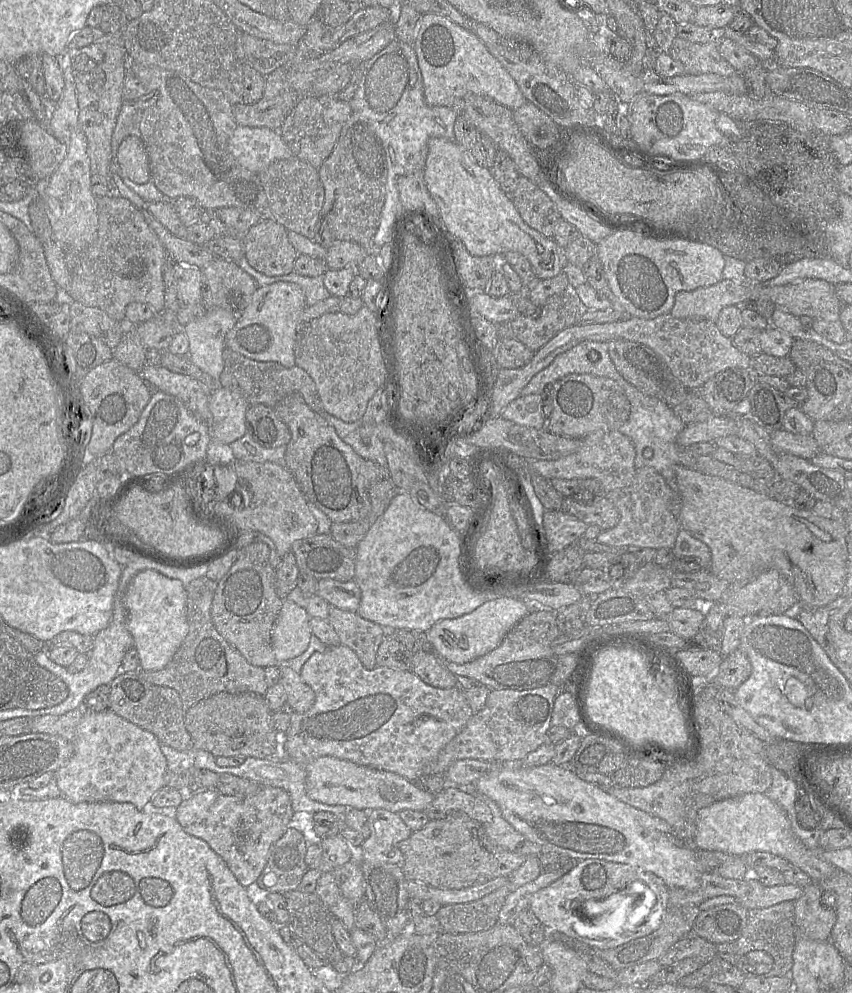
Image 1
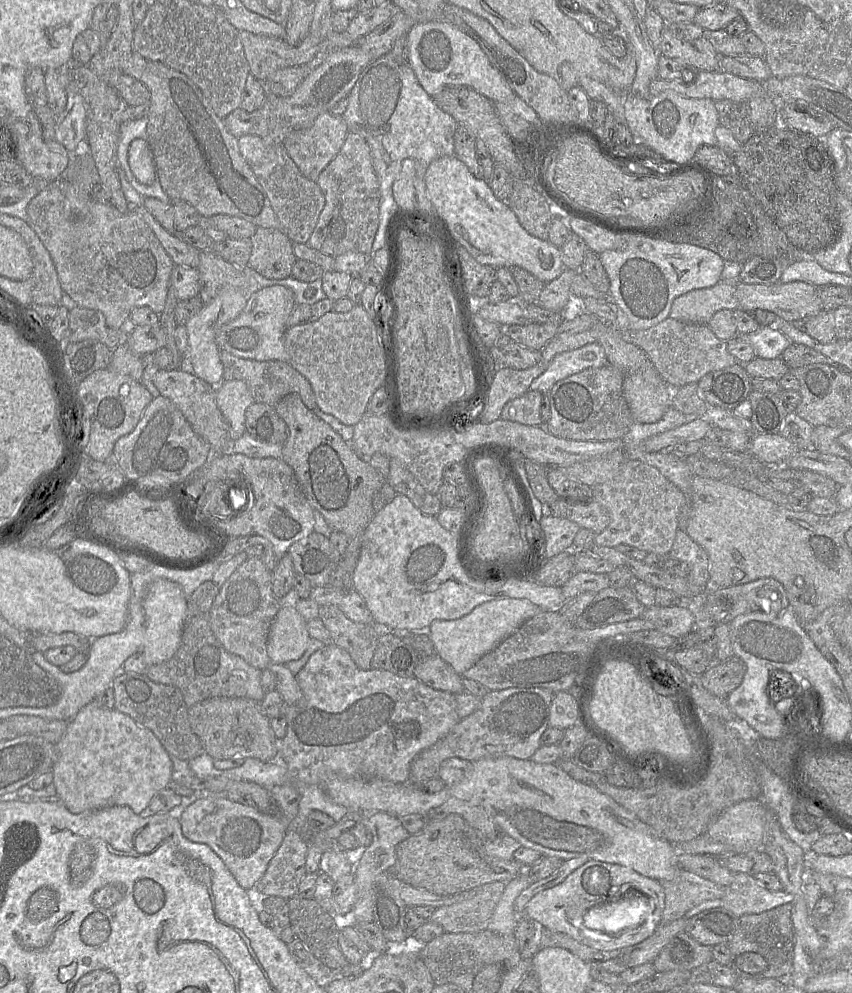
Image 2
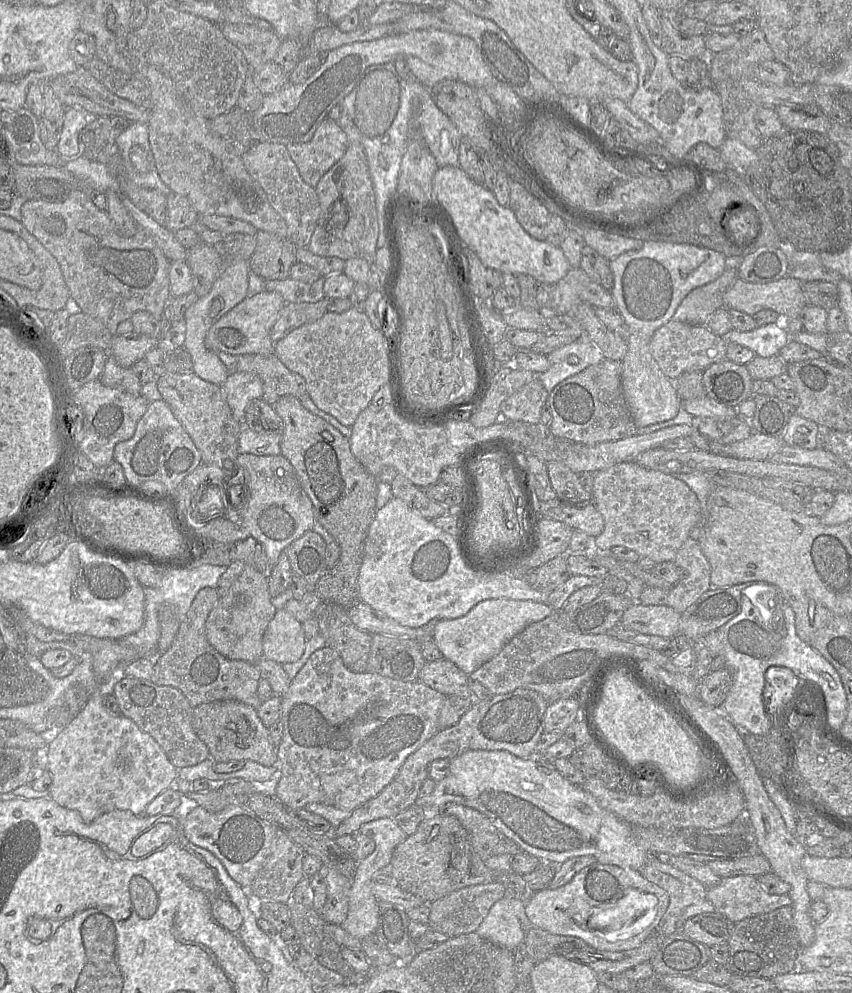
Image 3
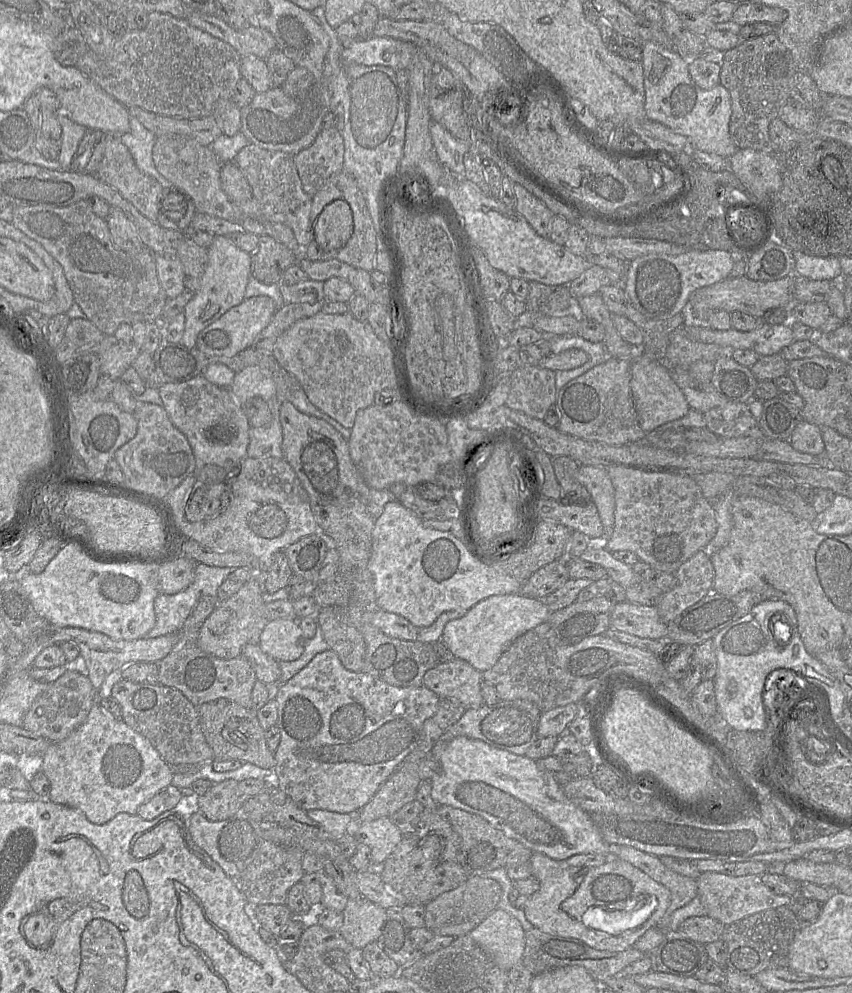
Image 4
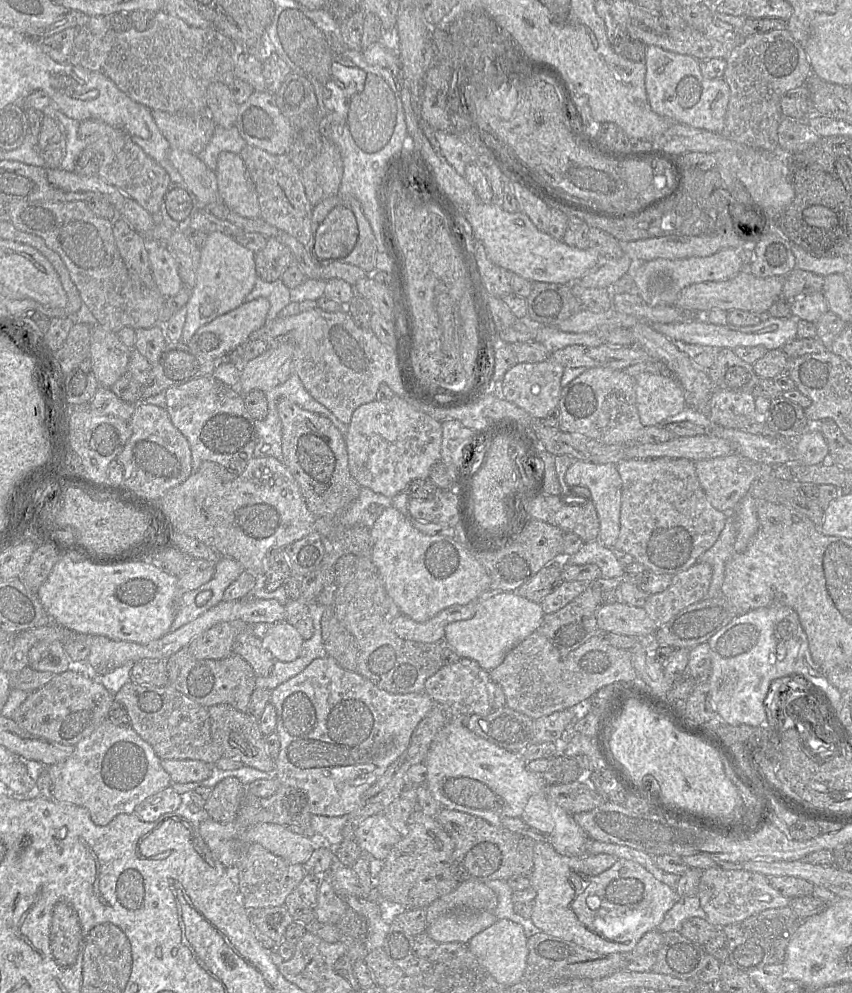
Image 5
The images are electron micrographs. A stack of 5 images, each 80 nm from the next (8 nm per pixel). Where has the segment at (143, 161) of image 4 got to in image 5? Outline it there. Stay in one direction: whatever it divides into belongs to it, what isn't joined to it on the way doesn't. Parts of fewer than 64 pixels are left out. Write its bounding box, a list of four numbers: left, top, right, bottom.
[131,103,183,183]

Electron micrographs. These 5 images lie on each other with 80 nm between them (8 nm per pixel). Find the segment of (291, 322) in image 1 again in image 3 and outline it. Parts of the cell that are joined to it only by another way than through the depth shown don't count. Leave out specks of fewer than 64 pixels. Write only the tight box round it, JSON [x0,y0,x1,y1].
[204,291,286,355]

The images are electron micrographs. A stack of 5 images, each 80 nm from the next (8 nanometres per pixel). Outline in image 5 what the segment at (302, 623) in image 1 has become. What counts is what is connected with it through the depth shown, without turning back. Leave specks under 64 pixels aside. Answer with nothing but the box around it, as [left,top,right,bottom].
[262,621,304,662]

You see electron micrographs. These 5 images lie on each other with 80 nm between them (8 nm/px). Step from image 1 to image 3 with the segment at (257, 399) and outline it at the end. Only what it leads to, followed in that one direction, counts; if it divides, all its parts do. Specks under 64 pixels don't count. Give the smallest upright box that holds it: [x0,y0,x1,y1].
[212,351,309,405]

